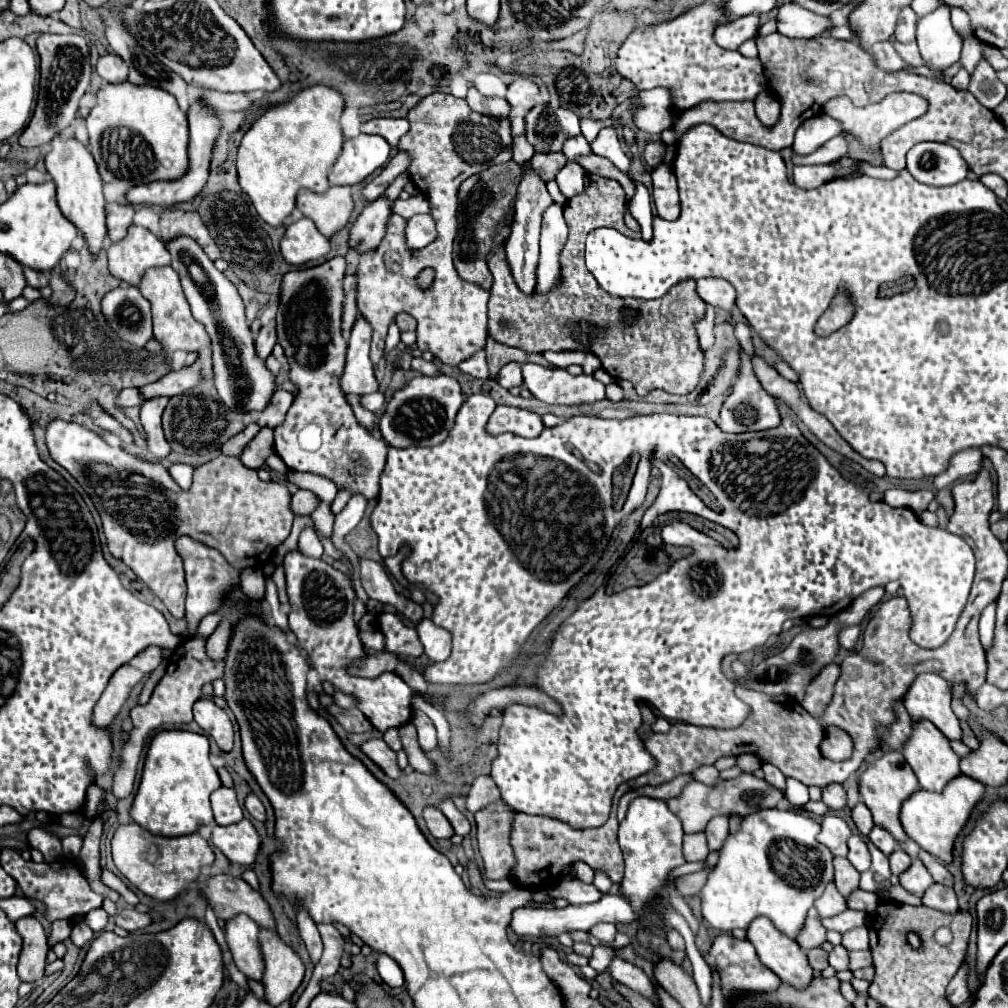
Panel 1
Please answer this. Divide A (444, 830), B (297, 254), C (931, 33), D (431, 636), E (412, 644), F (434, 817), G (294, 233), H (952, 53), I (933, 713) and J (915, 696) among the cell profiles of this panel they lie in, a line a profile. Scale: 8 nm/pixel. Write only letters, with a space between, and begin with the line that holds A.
A F
B G
C H
D
E
I J

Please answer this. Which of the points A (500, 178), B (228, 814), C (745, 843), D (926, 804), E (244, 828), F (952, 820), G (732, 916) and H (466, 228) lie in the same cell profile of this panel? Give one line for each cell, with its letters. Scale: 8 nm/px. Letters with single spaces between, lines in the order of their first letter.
A H
B
C G
D F
E

